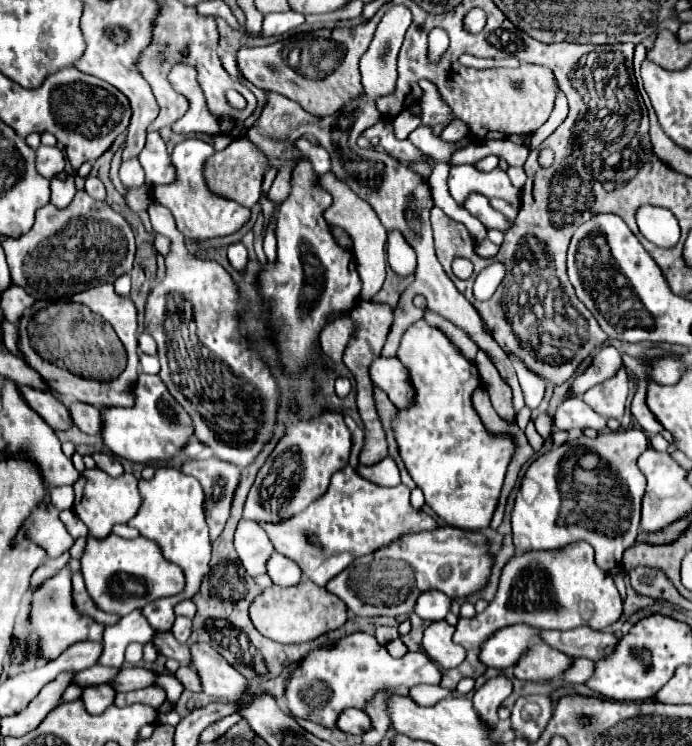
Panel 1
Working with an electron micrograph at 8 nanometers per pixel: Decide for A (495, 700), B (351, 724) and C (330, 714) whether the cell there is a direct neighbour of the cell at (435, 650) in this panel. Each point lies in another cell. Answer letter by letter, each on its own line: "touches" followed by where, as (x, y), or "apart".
A: apart
B: apart
C: touches (432, 660)

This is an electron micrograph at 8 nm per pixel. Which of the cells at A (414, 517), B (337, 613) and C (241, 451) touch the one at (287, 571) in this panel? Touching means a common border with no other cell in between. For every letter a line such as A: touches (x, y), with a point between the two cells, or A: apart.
A: touches (293, 560)
B: touches (288, 586)
C: apart

